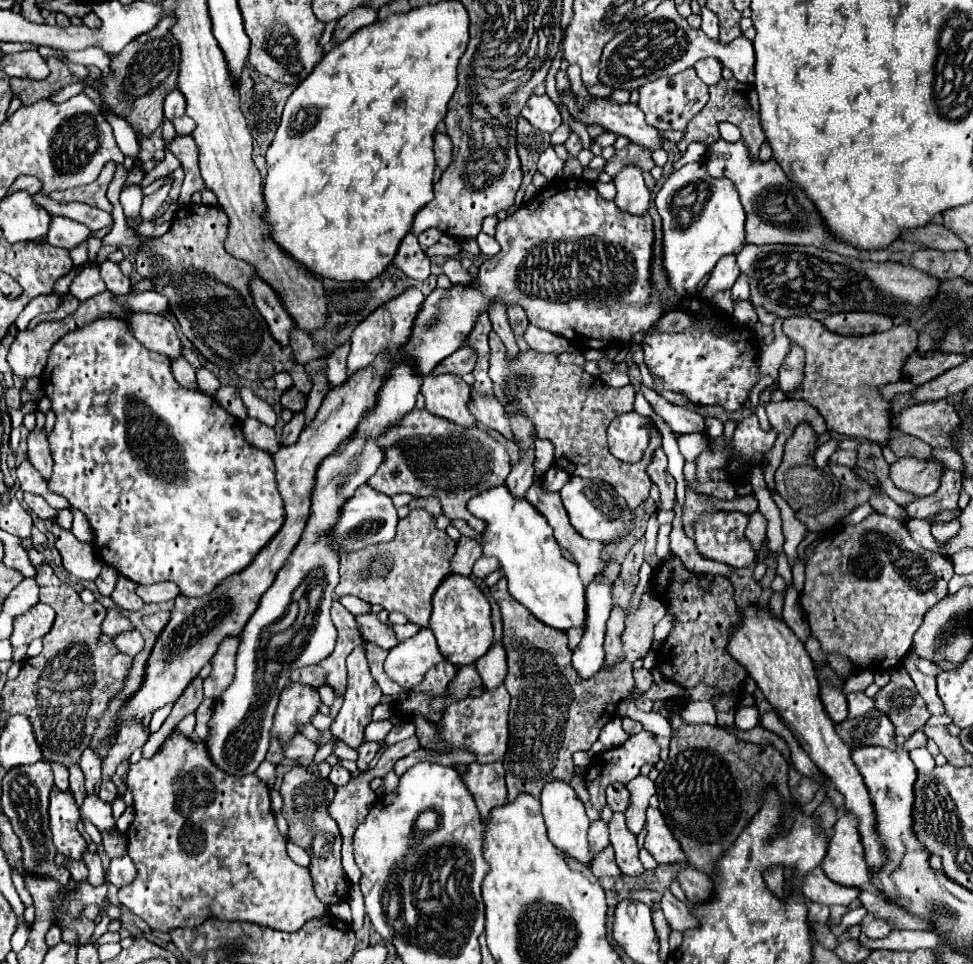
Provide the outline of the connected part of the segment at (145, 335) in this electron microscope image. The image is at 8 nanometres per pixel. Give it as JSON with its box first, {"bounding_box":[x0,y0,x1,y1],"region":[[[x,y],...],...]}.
{"bounding_box":[123,312,181,358],"region":[[[133,312],[133,314],[127,314],[123,320],[145,348],[165,354],[169,358],[181,356],[181,340],[177,338],[173,324],[165,316]]]}

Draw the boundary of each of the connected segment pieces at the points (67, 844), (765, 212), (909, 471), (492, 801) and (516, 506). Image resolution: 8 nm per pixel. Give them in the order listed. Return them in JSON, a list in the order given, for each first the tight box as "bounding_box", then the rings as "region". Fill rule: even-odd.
[{"bounding_box":[49,788,87,860],"region":[[[57,788],[51,790],[51,804],[49,804],[49,816],[51,816],[51,832],[57,852],[63,856],[81,860],[83,852],[87,848],[87,842],[77,832],[77,820],[79,820],[79,808],[73,800],[71,792],[61,792]]]},{"bounding_box":[705,140,835,246],"region":[[[717,140],[711,150],[707,150],[705,164],[711,176],[729,178],[739,190],[743,210],[747,214],[745,220],[745,244],[795,244],[795,246],[823,246],[827,242],[835,242],[817,214],[817,208],[805,200],[805,194],[797,184],[787,180],[781,166],[773,160],[769,162],[751,162],[747,148],[743,142],[729,144],[725,140]],[[773,206],[781,206],[779,210],[769,210]]]},{"bounding_box":[891,458,943,498],"region":[[[903,458],[891,464],[891,480],[897,488],[911,492],[915,498],[931,496],[939,488],[943,464],[937,460]]]},{"bounding_box":[463,762,507,822],"region":[[[473,762],[467,774],[463,776],[463,782],[473,794],[483,822],[487,822],[495,806],[505,806],[507,788],[505,788],[505,770],[501,762],[495,764]]]},{"bounding_box":[469,486,587,632],"region":[[[505,486],[491,488],[469,500],[469,510],[485,520],[483,554],[495,556],[501,562],[509,582],[509,594],[517,598],[543,624],[567,632],[569,628],[585,630],[587,602],[585,586],[579,578],[575,562],[563,558],[553,530],[525,498],[513,498]]]}]

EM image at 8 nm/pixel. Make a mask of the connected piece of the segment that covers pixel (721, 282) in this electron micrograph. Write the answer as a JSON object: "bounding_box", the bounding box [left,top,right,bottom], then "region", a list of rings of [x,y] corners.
{"bounding_box":[699,254,741,298],"region":[[[731,254],[731,258],[721,258],[719,266],[715,266],[715,270],[713,270],[713,274],[709,278],[707,288],[699,296],[701,298],[711,298],[719,290],[729,290],[735,284],[739,272],[741,270],[739,270],[739,266],[735,262],[735,254]]]}

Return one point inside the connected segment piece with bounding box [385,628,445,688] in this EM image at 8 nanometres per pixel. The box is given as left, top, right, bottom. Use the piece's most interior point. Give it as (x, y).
(407, 663)

